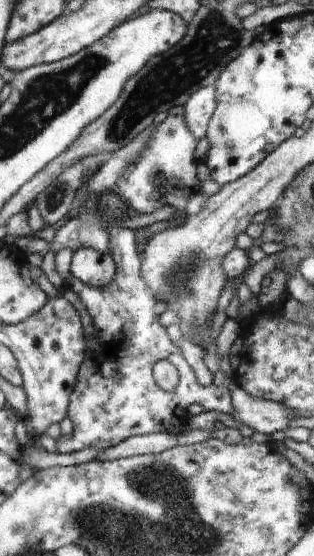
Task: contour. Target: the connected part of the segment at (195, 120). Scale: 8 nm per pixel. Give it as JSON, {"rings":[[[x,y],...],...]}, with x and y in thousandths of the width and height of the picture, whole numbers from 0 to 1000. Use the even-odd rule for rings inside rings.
{"rings":[[[685,155],[640,158],[583,182],[583,210],[621,250],[653,250],[659,225],[685,200]]]}

